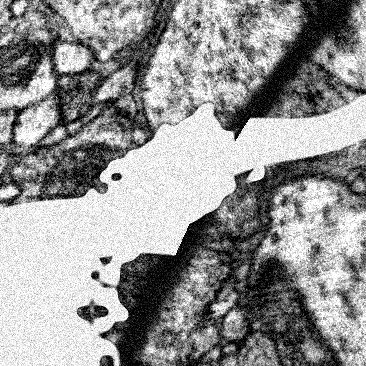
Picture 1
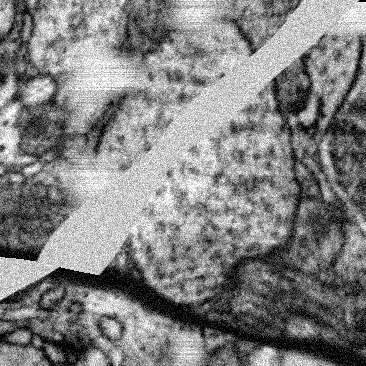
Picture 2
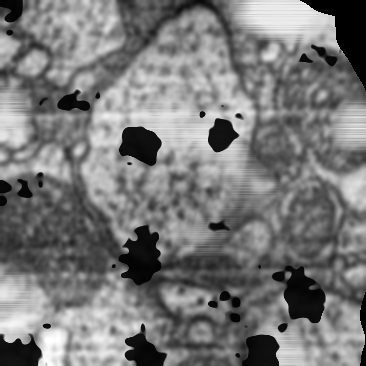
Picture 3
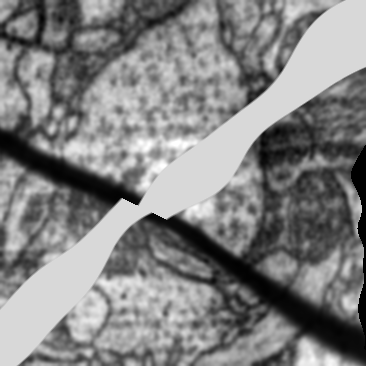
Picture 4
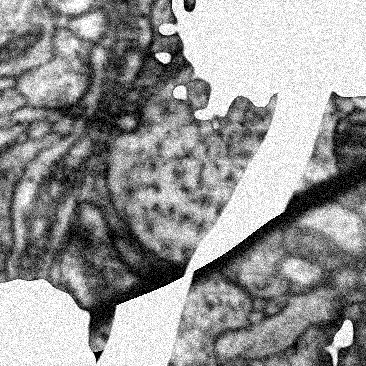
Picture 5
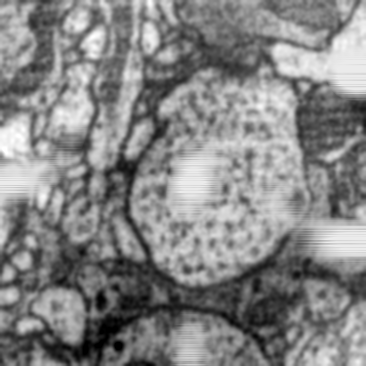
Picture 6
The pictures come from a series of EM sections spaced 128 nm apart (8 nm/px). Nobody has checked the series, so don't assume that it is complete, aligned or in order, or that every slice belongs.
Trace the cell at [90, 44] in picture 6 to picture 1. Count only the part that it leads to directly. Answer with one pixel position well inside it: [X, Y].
[70, 58]

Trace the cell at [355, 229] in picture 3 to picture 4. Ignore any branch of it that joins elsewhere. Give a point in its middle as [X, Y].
[355, 259]

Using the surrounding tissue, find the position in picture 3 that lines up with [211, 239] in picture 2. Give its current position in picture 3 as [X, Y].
[172, 184]

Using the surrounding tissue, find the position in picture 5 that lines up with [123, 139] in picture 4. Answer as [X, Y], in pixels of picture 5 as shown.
[175, 145]

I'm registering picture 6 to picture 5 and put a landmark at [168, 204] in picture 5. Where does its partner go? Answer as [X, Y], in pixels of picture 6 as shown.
[177, 216]

